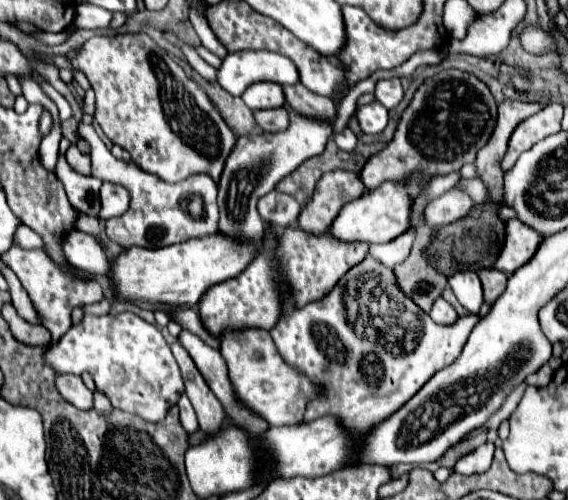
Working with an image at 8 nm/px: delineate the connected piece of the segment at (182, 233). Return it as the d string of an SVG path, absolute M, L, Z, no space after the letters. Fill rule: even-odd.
M79 122L79 134L83 140L89 142L91 146L91 164L93 164L93 176L99 176L101 180L109 180L109 182L115 182L115 184L123 184L129 194L131 194L131 206L129 210L119 216L119 218L111 218L107 220L107 236L109 240L121 244L123 248L131 248L131 246L143 246L143 248L163 248L163 246L171 246L171 244L177 244L177 242L185 242L189 238L199 238L199 236L205 236L205 234L213 234L217 230L217 220L219 220L219 210L217 210L217 188L215 188L215 182L205 176L205 174L197 174L197 176L191 176L183 182L177 182L177 184L167 184L165 180L161 180L159 176L153 176L153 174L147 174L143 172L137 164L129 162L125 164L123 160L117 160L107 148L105 144L101 142L101 138L95 134L93 126L85 126L83 122ZM195 200L201 202L201 210L199 212L191 212Z

